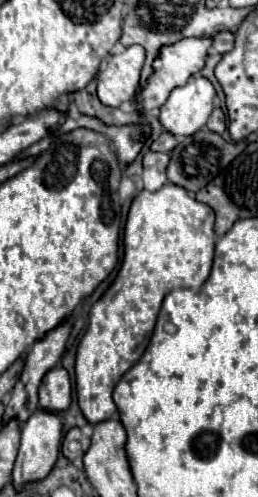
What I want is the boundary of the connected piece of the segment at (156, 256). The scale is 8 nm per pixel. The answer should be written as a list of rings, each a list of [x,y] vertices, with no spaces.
[[[165,183],[159,191],[141,191],[133,199],[125,223],[121,269],[103,297],[91,307],[89,327],[77,349],[77,401],[89,423],[107,421],[117,413],[111,397],[113,387],[147,349],[163,297],[177,287],[199,289],[207,281],[215,247],[213,221],[213,209],[179,189],[179,185]]]

